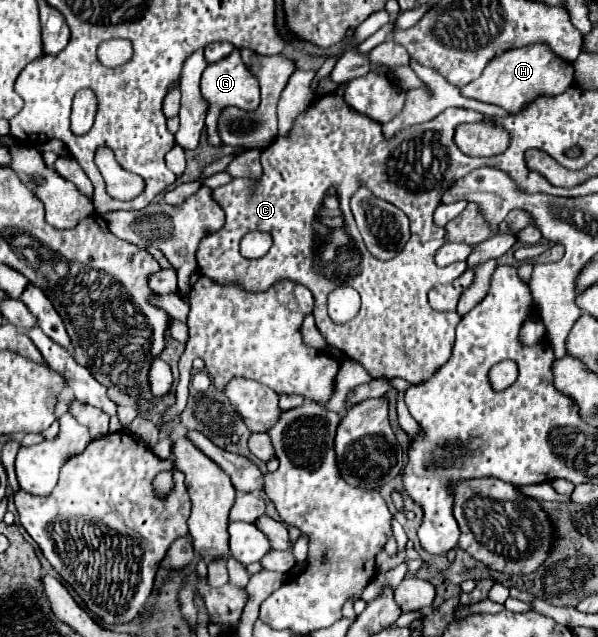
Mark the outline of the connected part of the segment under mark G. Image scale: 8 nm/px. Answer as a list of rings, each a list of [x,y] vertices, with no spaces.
[[[234,49],[232,55],[228,55],[226,59],[214,63],[214,65],[208,65],[202,73],[202,83],[200,83],[200,91],[202,91],[202,97],[206,99],[208,103],[208,111],[206,111],[206,127],[208,127],[208,141],[212,145],[222,145],[220,137],[218,137],[218,131],[216,131],[216,121],[218,121],[218,115],[220,115],[220,109],[226,107],[226,105],[236,105],[240,109],[248,109],[248,111],[254,111],[258,105],[260,105],[260,89],[258,89],[258,83],[254,79],[254,75],[244,67],[240,55],[238,55],[238,49]]]

